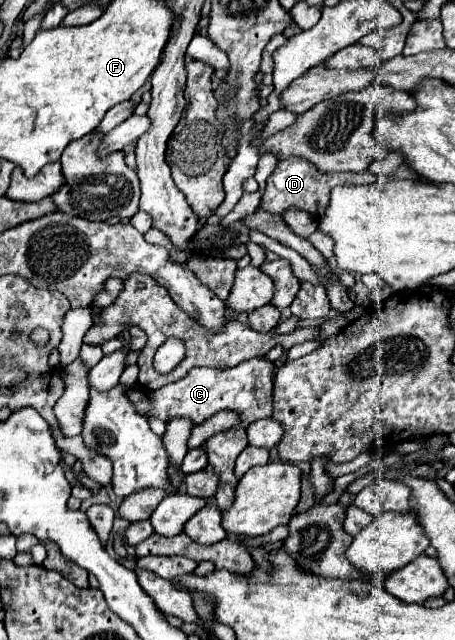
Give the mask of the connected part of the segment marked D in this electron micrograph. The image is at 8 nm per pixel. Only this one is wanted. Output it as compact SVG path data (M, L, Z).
M290 157L280 161L276 171L270 175L260 207L270 213L282 213L290 207L304 209L314 219L318 219L322 217L322 213L326 213L326 205L330 203L330 191L336 185L356 185L356 183L374 183L374 181L376 177L366 177L366 173L320 173L309 161L300 157Z

